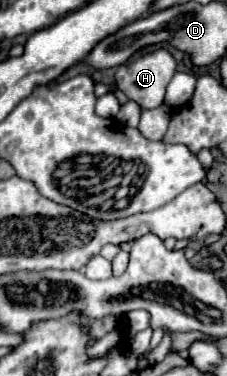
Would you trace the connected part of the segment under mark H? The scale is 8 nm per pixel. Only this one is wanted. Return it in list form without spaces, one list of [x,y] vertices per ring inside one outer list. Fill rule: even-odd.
[[[160,47],[152,53],[138,55],[120,65],[114,79],[116,87],[142,109],[154,109],[162,105],[166,85],[176,73],[174,55]]]

